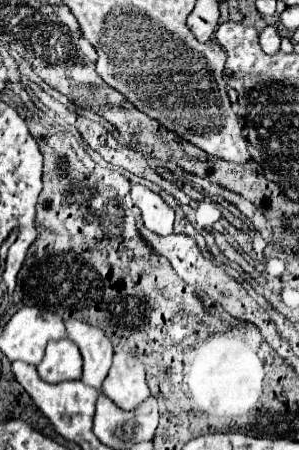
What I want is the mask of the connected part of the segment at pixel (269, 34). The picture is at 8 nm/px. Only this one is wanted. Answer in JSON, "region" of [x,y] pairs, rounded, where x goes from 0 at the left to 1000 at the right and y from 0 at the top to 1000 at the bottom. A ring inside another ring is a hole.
{"region":[[[886,60],[886,64],[873,69],[873,82],[866,82],[866,87],[873,87],[873,104],[880,104],[886,118],[920,122],[920,118],[933,113],[940,82],[933,82],[933,73],[926,73],[920,60]]]}

